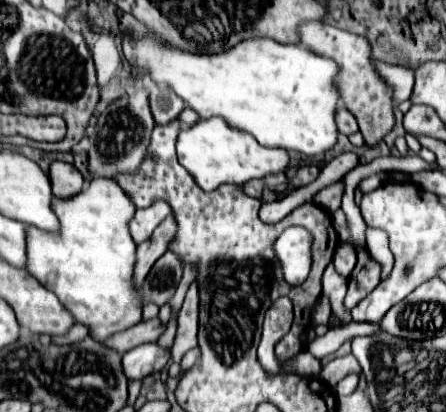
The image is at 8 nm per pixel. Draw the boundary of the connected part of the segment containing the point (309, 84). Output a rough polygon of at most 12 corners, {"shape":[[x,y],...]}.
{"shape":[[126,37],[134,75],[308,157],[338,143],[340,69],[258,37],[190,55]]}

